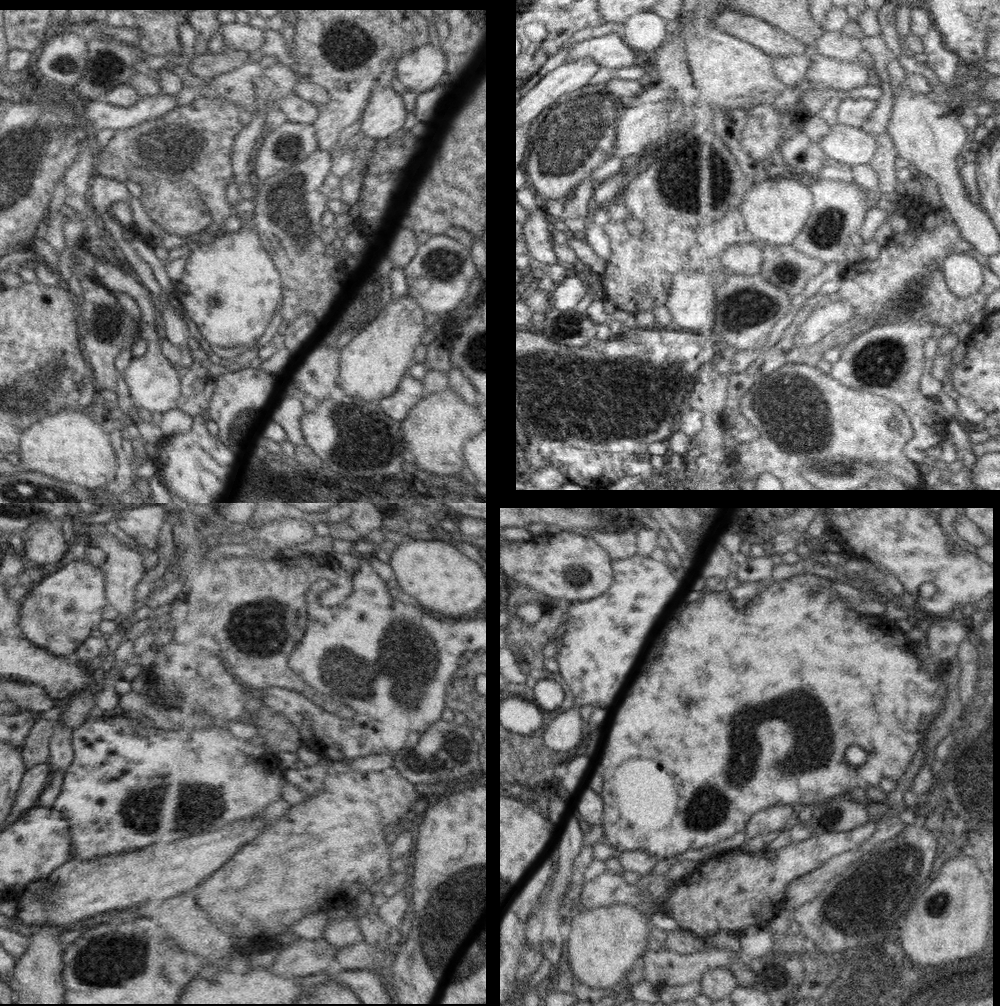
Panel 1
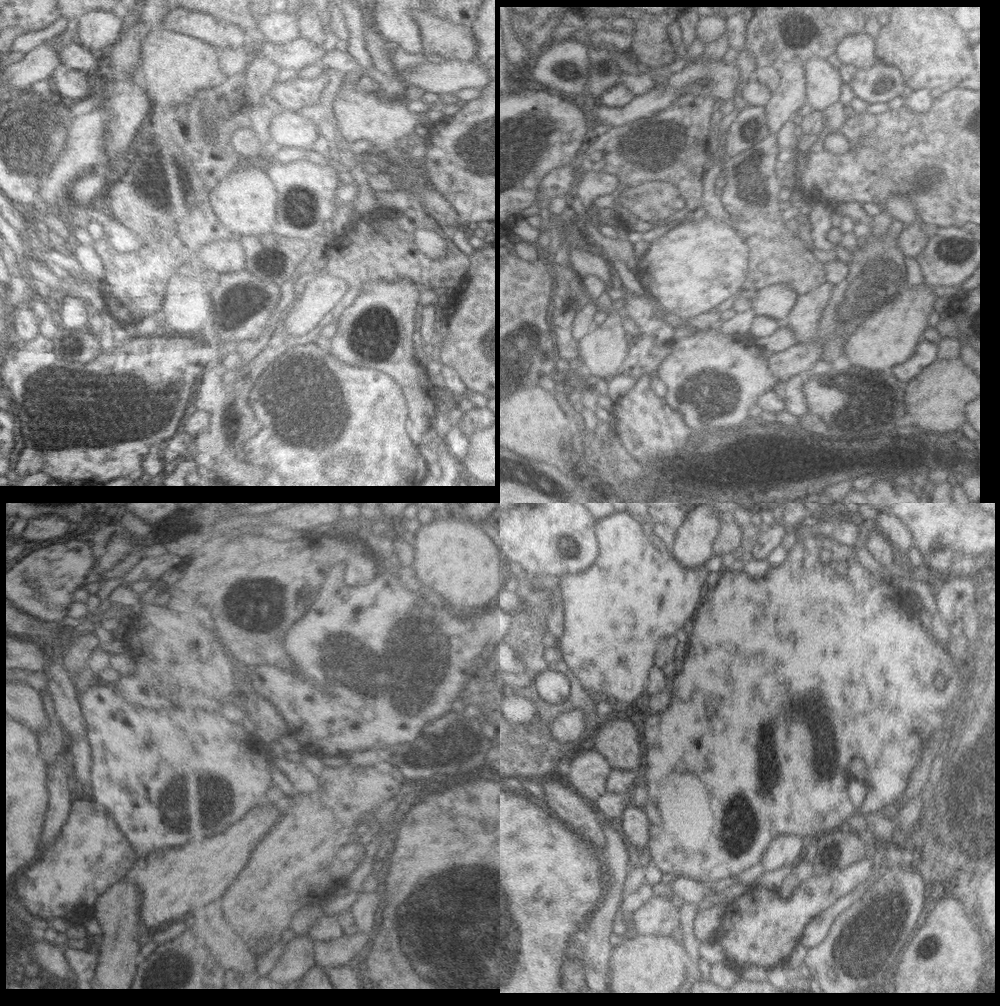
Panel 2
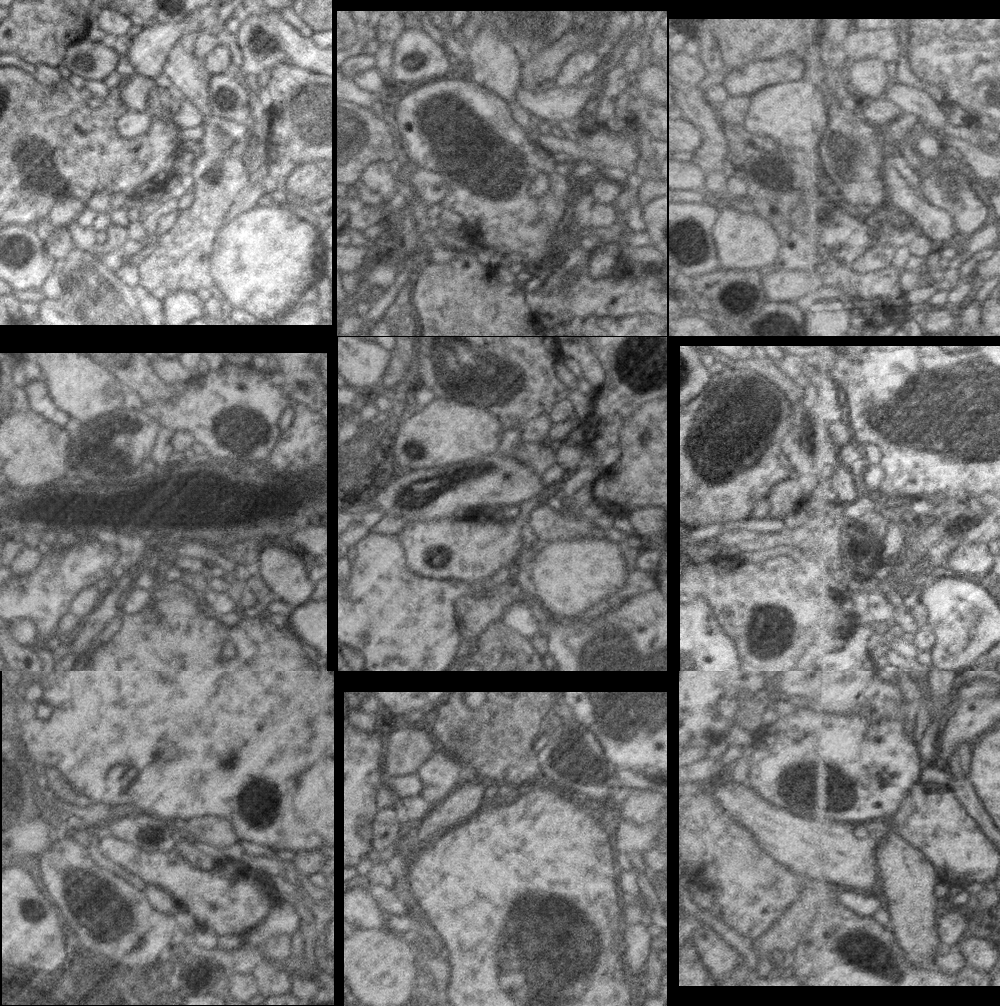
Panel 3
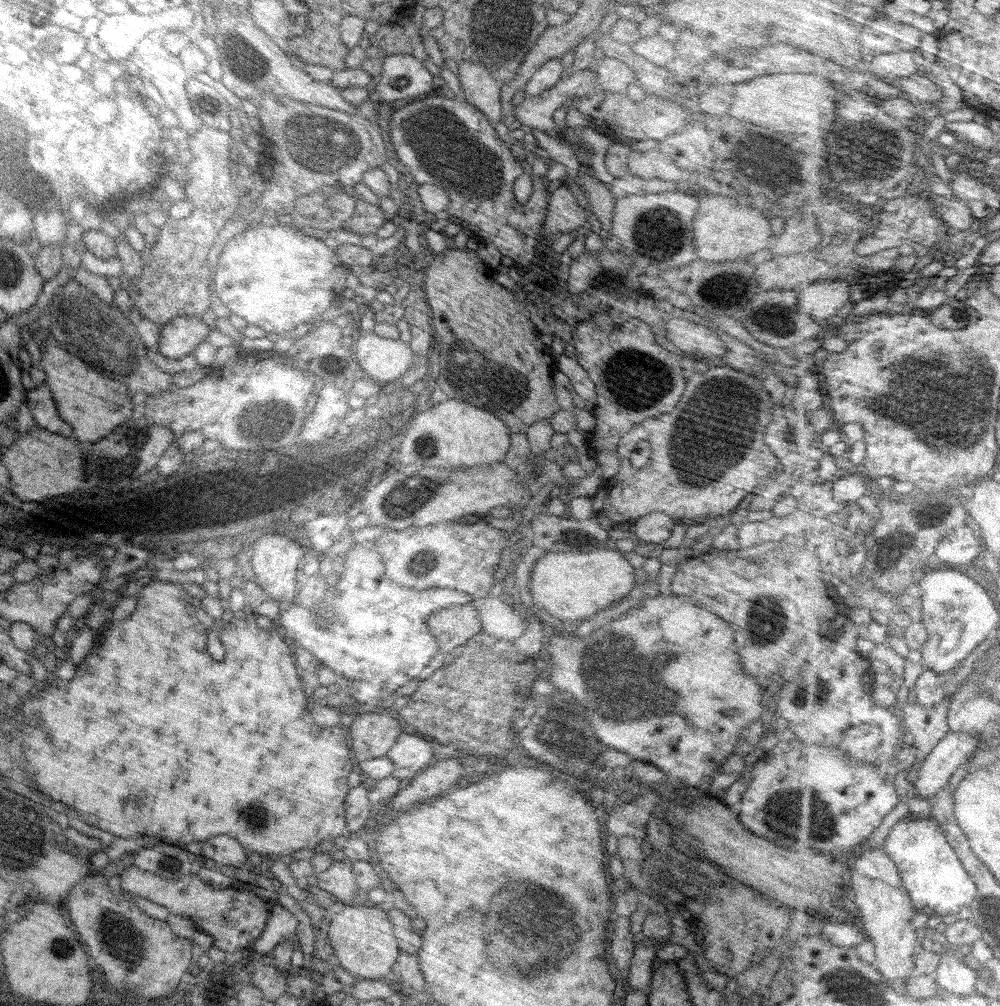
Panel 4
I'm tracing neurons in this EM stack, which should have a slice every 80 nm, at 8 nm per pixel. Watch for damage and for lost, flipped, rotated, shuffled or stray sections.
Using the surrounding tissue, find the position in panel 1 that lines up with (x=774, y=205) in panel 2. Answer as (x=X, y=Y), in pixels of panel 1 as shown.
(x=310, y=234)

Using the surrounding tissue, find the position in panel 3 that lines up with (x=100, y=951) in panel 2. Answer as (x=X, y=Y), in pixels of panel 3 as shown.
(x=932, y=913)

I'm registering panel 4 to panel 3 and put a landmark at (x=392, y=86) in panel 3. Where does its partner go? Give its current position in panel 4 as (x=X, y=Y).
(x=382, y=104)

